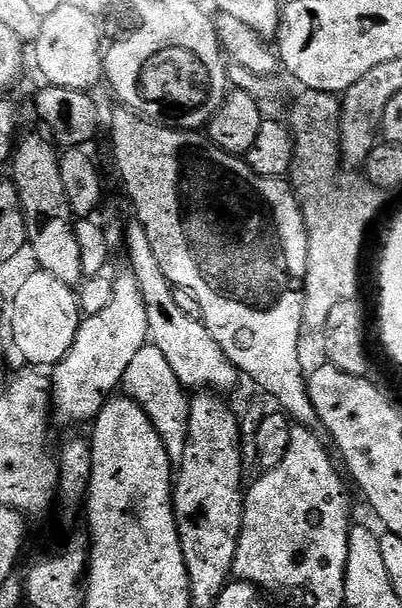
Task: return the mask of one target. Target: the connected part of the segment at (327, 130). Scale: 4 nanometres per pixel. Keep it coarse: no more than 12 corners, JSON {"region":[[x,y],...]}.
{"region":[[299,90],[288,182],[308,235],[303,332],[359,298],[383,192],[345,179],[337,94]]}

